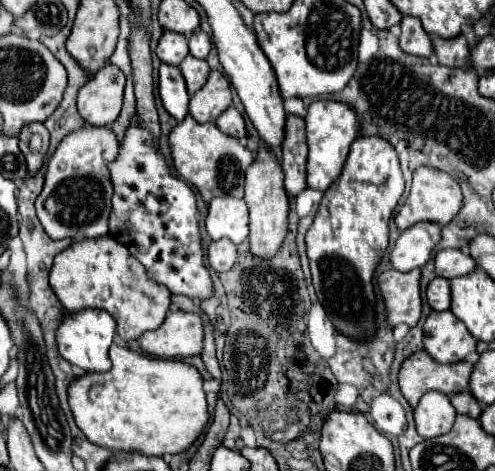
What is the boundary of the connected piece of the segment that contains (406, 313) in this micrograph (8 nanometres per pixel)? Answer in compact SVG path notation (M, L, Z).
M390 268L378 276L378 286L388 308L388 322L392 326L404 322L412 328L420 320L422 312L420 276L422 276L420 268L404 274Z

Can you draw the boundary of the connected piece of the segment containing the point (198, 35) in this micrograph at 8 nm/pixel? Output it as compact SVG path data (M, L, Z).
M202 30L192 32L188 42L190 42L190 54L196 56L196 58L206 58L210 54L210 50L212 50L212 42L210 42L208 34L202 32Z

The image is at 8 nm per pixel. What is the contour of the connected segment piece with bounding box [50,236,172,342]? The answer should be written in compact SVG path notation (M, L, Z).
M110 236L84 238L60 252L50 270L50 286L70 314L86 308L106 310L116 320L116 334L126 342L138 340L148 330L156 330L168 314L172 296L164 286L150 282L144 266L132 258L126 246Z

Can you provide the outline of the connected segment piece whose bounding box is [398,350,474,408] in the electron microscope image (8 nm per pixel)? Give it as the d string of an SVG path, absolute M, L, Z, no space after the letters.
M420 350L406 358L406 362L400 368L398 382L408 404L416 408L420 398L428 390L438 390L448 396L466 392L468 386L464 386L462 382L470 382L472 368L474 364L466 360L460 360L456 364L440 364L434 358L430 358L426 350Z

